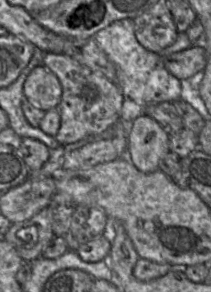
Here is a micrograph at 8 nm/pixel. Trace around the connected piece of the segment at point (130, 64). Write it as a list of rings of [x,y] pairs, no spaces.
[[[132,18],[114,21],[99,30],[93,38],[116,67],[116,84],[123,95],[120,121],[131,123],[137,117],[146,115],[145,110],[149,105],[179,99],[181,81],[166,69],[158,53],[147,50],[138,42]]]

